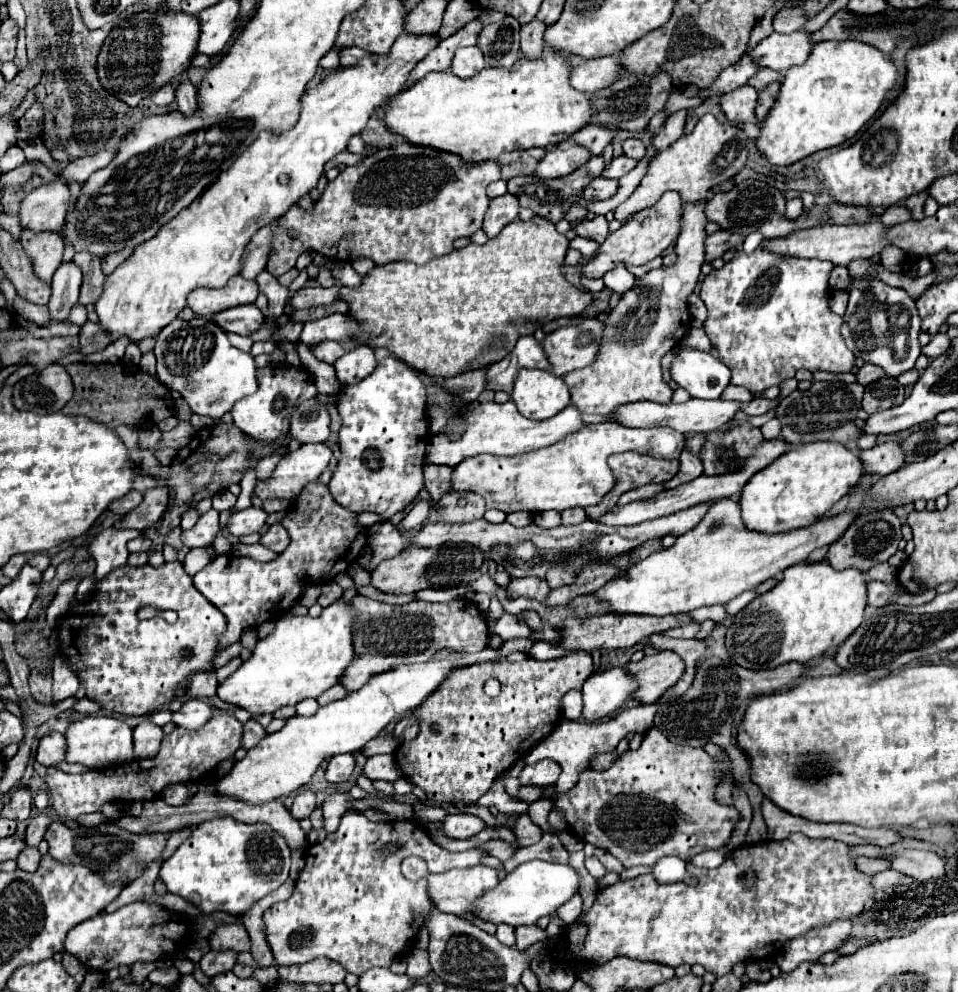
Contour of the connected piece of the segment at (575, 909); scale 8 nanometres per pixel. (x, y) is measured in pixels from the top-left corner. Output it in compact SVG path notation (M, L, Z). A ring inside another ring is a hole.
M575 895L571 901L567 901L563 907L559 907L559 917L567 923L567 925L571 925L573 921L577 921L577 917L581 915L581 905L583 905L583 901L581 901L581 895Z

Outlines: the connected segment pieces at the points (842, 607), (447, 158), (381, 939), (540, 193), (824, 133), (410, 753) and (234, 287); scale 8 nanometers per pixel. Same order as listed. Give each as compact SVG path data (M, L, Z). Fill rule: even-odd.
M825 561L791 565L783 573L783 579L771 591L753 599L745 609L735 615L735 621L727 629L725 639L731 659L745 669L773 669L787 661L809 663L811 659L827 653L827 649L841 645L861 625L863 609L867 605L865 581L867 573L855 569L837 571Z
M403 141L397 147L377 149L375 153L367 155L359 167L347 167L343 173L339 173L339 177L327 185L311 211L303 211L299 205L293 205L287 215L281 217L279 235L273 239L267 271L275 277L287 273L295 265L297 257L305 251L321 253L331 261L341 263L367 257L377 267L393 261L429 263L435 257L451 253L455 239L471 237L481 229L483 215L489 207L485 189L497 179L501 179L501 165L497 161L465 161L455 153L413 145L409 141ZM285 229L295 229L297 235L289 237Z
M357 811L345 813L335 833L329 833L325 841L315 843L305 851L305 869L295 883L293 895L287 901L275 903L265 913L265 931L271 951L275 953L275 963L297 965L317 957L329 957L341 963L349 973L361 975L371 967L389 967L397 957L407 955L427 915L435 909L431 897L427 895L427 879L409 881L401 873L401 861L409 855L425 859L431 873L443 873L455 867L475 867L489 853L483 849L469 849L463 853L445 851L425 833L425 829L413 821L373 823ZM387 843L401 843L403 849L395 855L381 857L379 849Z
M579 167L571 175L559 179L539 179L537 175L513 177L509 179L509 193L519 199L521 207L529 207L535 215L557 223L565 217L563 205L567 199L579 197L589 181L587 171Z
M821 41L813 47L805 65L791 67L781 83L779 101L775 101L767 119L761 125L761 137L757 139L759 151L773 165L791 165L815 151L835 147L851 139L883 105L889 91L895 89L899 79L897 67L889 55L883 55L877 47L869 47L859 41Z
M515 651L515 653L511 653L511 655L507 655L505 659L499 659L499 661L485 661L485 663L475 663L475 665L459 667L459 669L455 669L455 671L449 675L447 683L443 683L443 685L435 691L435 695L431 695L431 699L425 699L425 703L421 703L421 705L413 711L413 715L419 719L419 733L417 733L415 739L405 741L405 743L401 743L401 745L397 747L397 751L395 751L395 761L397 761L403 777L405 777L409 783L421 787L421 789L427 793L427 799L431 799L431 801L435 801L435 803L457 803L457 801L475 803L481 795L485 795L485 793L489 791L489 787L493 785L493 781L495 781L497 777L501 777L507 769L511 769L521 757L525 757L541 739L545 739L545 737L551 733L551 729L553 729L553 727L557 725L557 721L561 719L561 699L563 699L563 695L565 695L567 691L571 691L571 689L581 689L583 683L585 683L585 679L591 677L591 675L593 675L593 659L591 659L591 655L587 655L585 651L569 653L569 655L565 655L565 657L551 659L551 661L537 661L537 659L533 659L531 655L527 655L527 653ZM491 677L495 677L495 679L501 681L501 693L499 693L499 697L487 697L485 691L483 691L485 681L491 679ZM433 723L439 725L439 731L437 731L437 733L431 731L431 725L433 725Z
M235 275L221 289L201 287L201 289L191 291L191 295L187 297L187 307L191 307L195 315L211 317L219 311L225 311L237 305L255 303L257 295L259 295L259 289L255 281L247 281L241 275Z

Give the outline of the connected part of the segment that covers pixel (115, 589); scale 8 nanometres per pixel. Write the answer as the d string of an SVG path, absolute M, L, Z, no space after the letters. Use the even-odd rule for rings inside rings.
M179 561L165 563L163 567L155 569L151 565L143 567L119 567L111 571L105 579L101 579L93 595L87 603L81 603L75 611L69 611L57 631L59 631L59 653L67 655L71 669L77 673L81 681L87 683L87 697L99 701L101 707L107 711L117 711L125 715L145 715L151 711L161 709L165 703L171 703L177 695L179 683L187 677L197 673L209 673L215 669L215 655L219 651L219 639L225 627L225 615L209 603L191 583L191 575L183 569ZM143 605L153 605L157 611L173 609L177 611L179 619L171 625L161 615L151 619L137 619L137 611Z

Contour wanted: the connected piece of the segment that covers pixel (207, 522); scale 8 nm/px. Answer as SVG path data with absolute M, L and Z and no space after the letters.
M215 509L207 511L205 515L199 517L193 529L181 533L181 541L193 549L193 547L209 547L219 531L219 513Z

